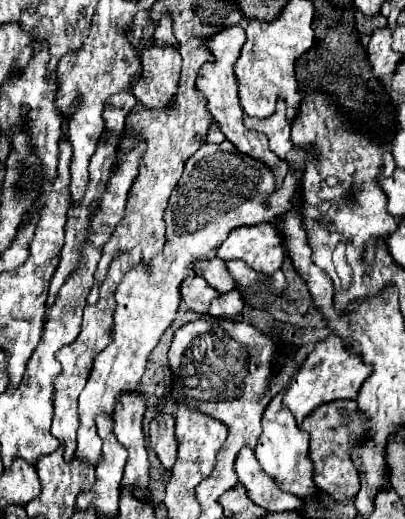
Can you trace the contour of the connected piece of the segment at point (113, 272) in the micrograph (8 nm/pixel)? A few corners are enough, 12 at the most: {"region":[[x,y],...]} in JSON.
{"region":[[120,253],[86,305],[80,337],[60,349],[52,435],[74,459],[78,395],[94,357],[108,345],[114,291],[140,261]]}

